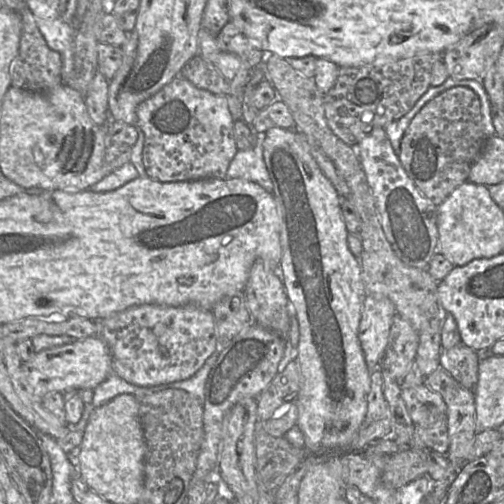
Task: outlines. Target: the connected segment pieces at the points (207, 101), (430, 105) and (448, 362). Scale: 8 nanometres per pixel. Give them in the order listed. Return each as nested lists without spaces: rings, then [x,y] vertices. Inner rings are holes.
[[[182,76],[174,78],[137,108],[137,123],[144,134],[143,165],[148,177],[159,182],[195,181],[226,178],[228,167],[238,148],[235,142],[234,119],[229,99],[194,86]]]
[[[468,87],[449,88],[428,101],[413,117],[401,140],[398,159],[420,193],[439,206],[459,185],[468,181],[470,169],[487,139],[479,97]]]
[[[458,343],[452,348],[441,349],[440,368],[458,385],[474,392],[478,381],[480,354],[463,343]]]

